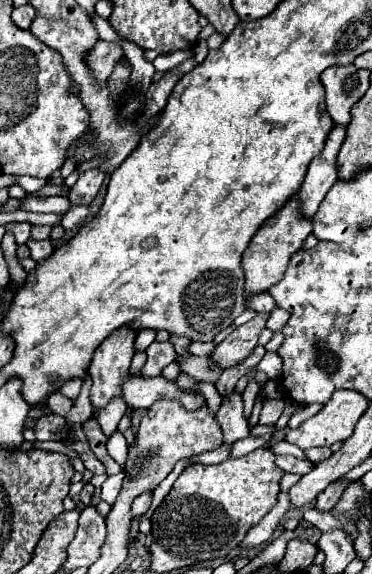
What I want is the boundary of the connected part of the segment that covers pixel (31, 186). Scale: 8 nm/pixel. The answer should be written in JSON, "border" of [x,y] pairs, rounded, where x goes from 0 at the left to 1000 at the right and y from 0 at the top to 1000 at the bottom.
{"border":[[[46,307],[46,314],[51,314],[51,321],[56,321],[56,328],[67,331],[67,334],[99,334],[105,328],[116,328],[121,321],[126,321],[126,314],[121,310],[89,310],[89,307]]]}

